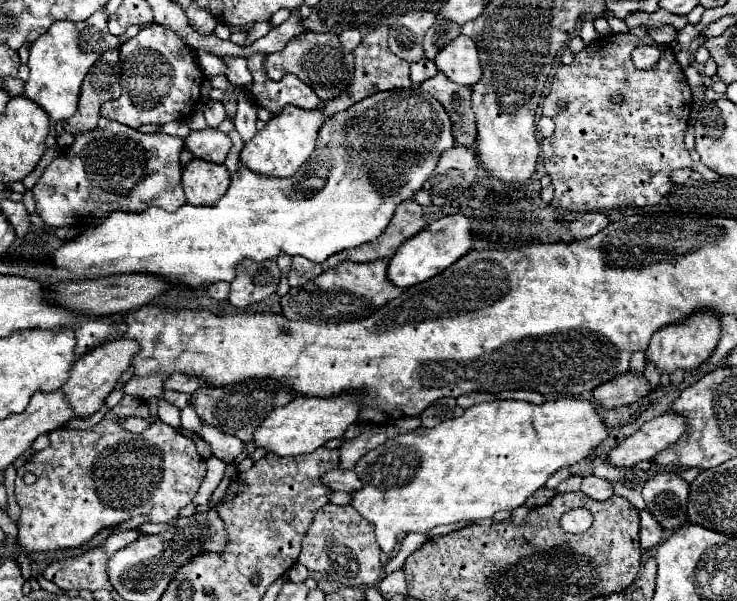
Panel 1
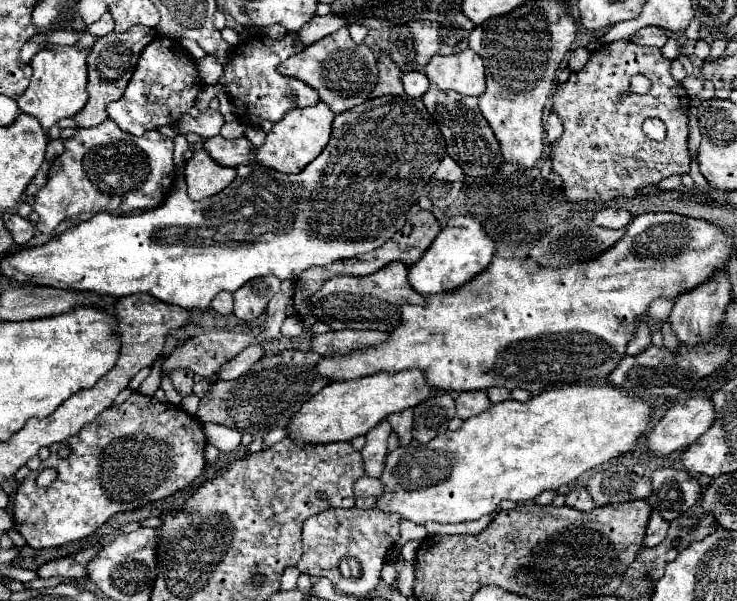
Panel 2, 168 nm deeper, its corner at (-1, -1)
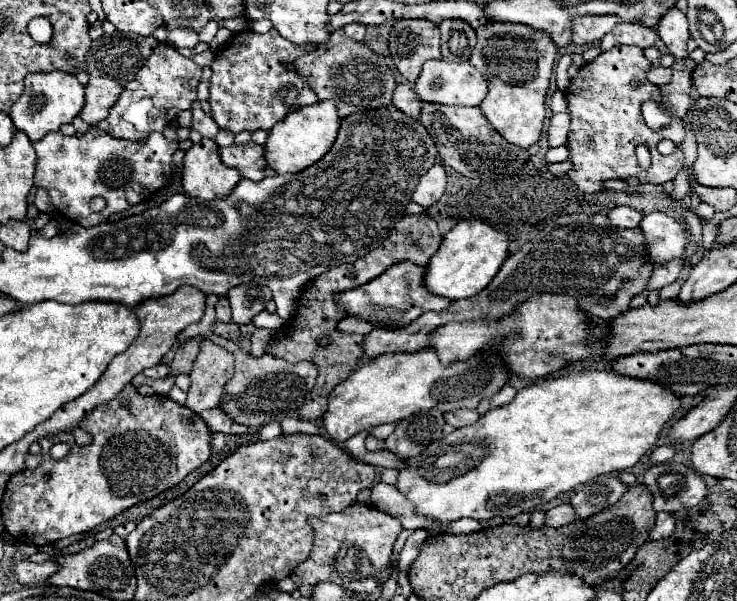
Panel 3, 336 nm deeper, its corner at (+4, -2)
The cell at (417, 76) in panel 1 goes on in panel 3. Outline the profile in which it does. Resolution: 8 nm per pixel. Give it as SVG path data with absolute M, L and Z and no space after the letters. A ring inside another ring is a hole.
M398 84L398 86L394 88L392 104L394 104L398 110L404 110L404 114L408 114L408 116L412 116L412 118L418 118L420 106L422 106L418 94L416 94L408 84Z

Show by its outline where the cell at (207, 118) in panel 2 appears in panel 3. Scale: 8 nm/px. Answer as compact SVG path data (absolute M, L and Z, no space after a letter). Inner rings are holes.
M198 100L192 104L192 126L190 128L196 130L196 132L200 132L204 138L214 138L218 134L218 130L220 130L216 126L214 118L200 108Z

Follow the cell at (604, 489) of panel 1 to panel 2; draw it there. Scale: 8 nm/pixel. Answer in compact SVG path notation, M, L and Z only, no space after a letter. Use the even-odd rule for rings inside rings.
M585 487L573 489L573 491L565 497L565 505L575 507L575 509L579 509L579 511L591 511L591 509L595 507L595 503L593 503L593 499L591 499L591 495L589 495L589 491L587 491Z

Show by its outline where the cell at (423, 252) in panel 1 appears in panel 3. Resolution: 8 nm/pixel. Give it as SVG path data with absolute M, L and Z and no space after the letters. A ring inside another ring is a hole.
M460 220L448 230L440 248L430 258L424 272L424 288L436 296L444 296L450 300L476 296L496 276L506 254L508 254L508 236L504 232L494 230L484 222Z

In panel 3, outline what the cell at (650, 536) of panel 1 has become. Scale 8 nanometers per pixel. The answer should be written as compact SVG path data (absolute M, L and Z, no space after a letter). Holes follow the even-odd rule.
M658 514L656 516L656 524L650 530L650 538L652 540L666 538L666 536L672 534L672 530L674 530L674 516L672 514Z

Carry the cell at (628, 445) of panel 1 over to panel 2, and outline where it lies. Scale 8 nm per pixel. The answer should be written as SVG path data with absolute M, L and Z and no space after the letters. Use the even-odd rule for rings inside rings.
M693 397L677 403L649 433L647 447L655 455L669 455L685 449L713 425L713 417L715 407L709 397Z

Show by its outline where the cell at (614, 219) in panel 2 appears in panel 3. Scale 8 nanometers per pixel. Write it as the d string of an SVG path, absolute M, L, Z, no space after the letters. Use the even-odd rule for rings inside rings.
M616 206L616 208L612 208L608 212L608 218L618 228L634 228L634 226L640 224L642 214L632 210L632 208L628 208L628 206Z

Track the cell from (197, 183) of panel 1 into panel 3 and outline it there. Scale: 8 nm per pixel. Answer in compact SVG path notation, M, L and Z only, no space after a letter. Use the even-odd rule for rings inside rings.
M202 138L198 144L192 144L190 150L186 150L184 156L184 170L182 170L182 184L188 196L200 198L200 200L214 200L214 198L224 198L226 194L232 192L232 186L240 180L240 174L220 162L218 146L214 140Z

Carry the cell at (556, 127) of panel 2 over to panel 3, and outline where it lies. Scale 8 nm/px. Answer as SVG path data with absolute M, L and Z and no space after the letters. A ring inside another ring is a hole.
M554 114L550 118L550 126L548 126L548 146L560 146L566 142L568 136L568 128L570 128L570 118L568 114Z

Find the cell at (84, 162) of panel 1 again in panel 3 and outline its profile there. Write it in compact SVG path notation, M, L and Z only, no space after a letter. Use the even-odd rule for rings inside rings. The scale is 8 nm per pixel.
M92 126L82 136L64 136L62 132L48 132L36 144L36 186L42 186L50 194L52 206L68 220L82 226L96 226L106 222L110 214L122 212L146 196L156 192L170 178L170 160L178 150L178 142L168 140L160 132L152 132L142 142L124 138L112 138L100 128ZM102 196L106 208L102 212L90 210L90 200Z

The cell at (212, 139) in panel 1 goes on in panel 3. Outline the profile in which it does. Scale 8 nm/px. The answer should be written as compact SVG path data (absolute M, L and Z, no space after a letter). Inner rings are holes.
M248 142L248 144L232 144L220 148L220 158L228 168L236 168L244 178L262 180L266 176L274 176L264 158L264 148Z

